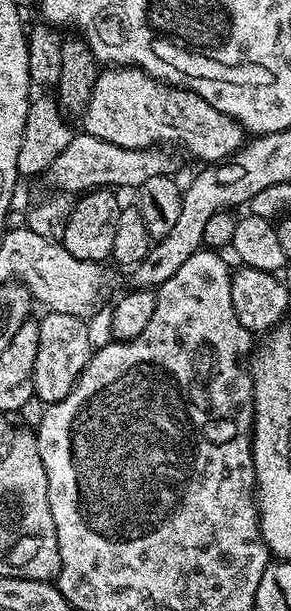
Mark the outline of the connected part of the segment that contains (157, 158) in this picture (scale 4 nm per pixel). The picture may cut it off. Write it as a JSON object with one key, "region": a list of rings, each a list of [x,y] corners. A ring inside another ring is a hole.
{"region":[[[85,134],[71,135],[68,146],[64,146],[64,154],[52,162],[52,166],[44,174],[55,193],[81,194],[91,188],[104,188],[109,186],[111,189],[130,188],[136,190],[148,178],[157,176],[168,176],[177,173],[178,160],[174,156],[169,156],[166,150],[155,146],[153,148],[125,148],[112,142],[104,142],[104,138],[96,138]]]}

